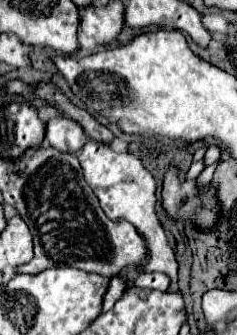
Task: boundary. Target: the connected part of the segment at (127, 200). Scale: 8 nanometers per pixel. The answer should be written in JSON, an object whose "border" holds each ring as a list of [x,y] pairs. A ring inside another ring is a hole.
{"border":[[[88,139],[86,145],[80,149],[78,161],[80,161],[82,169],[84,169],[84,179],[86,179],[86,183],[92,187],[94,195],[96,195],[98,201],[100,201],[102,211],[104,211],[112,221],[126,219],[126,221],[130,221],[138,231],[144,233],[146,243],[148,243],[148,249],[150,249],[150,259],[148,259],[148,263],[142,265],[144,269],[140,269],[140,273],[162,271],[162,273],[166,273],[166,275],[172,279],[172,285],[170,285],[168,291],[178,289],[178,285],[176,285],[178,263],[176,263],[174,253],[172,253],[172,249],[170,249],[170,245],[168,245],[164,227],[162,227],[162,223],[158,221],[156,211],[154,211],[154,203],[156,203],[154,177],[146,171],[146,167],[142,165],[142,161],[140,161],[136,155],[132,155],[130,151],[116,153],[116,151],[112,151],[112,147],[110,147],[108,143],[100,143],[100,141],[92,141],[92,139]]]}

